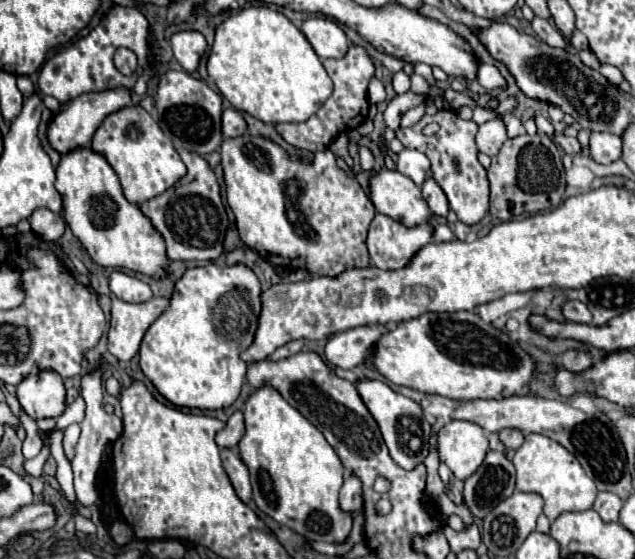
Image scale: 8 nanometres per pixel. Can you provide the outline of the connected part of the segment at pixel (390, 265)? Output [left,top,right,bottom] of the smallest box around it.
[367,214,433,270]

